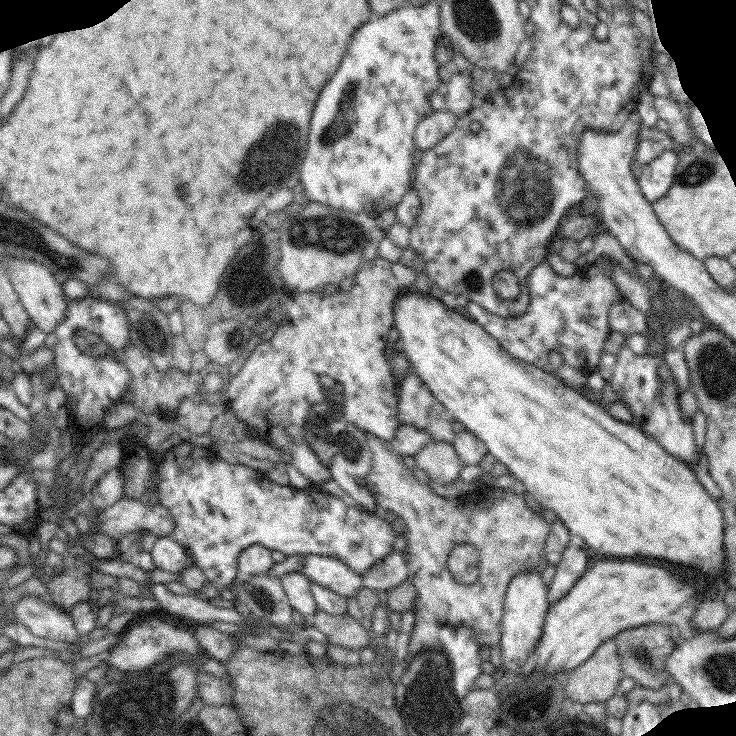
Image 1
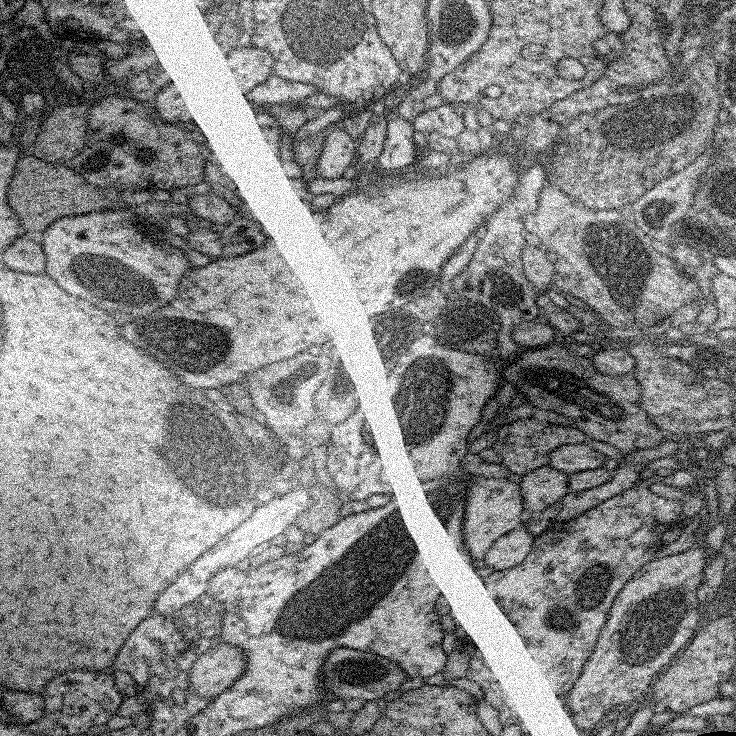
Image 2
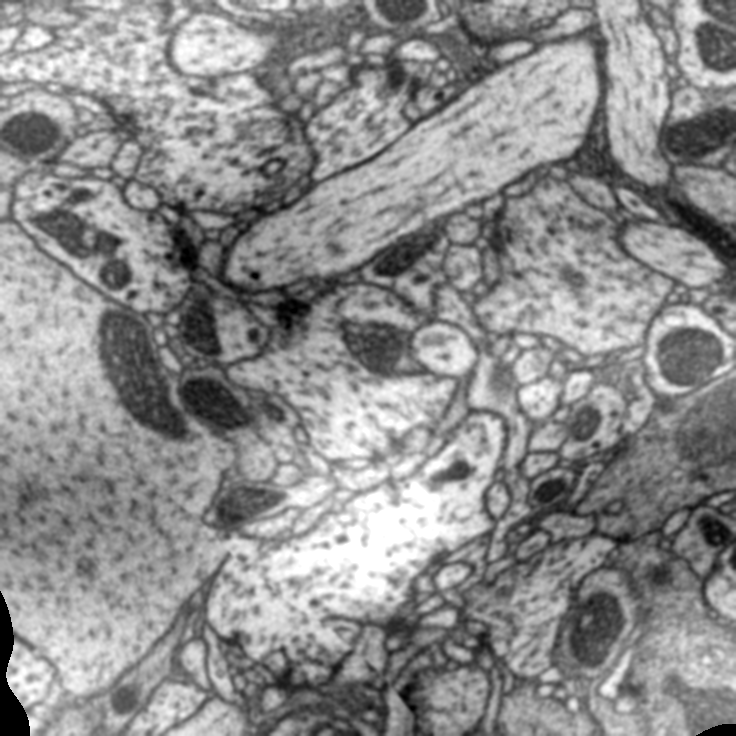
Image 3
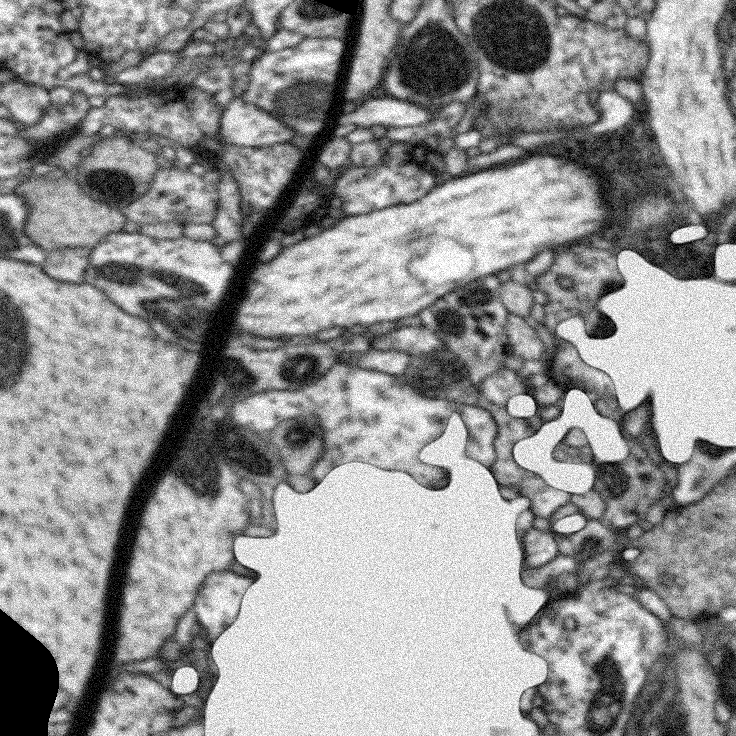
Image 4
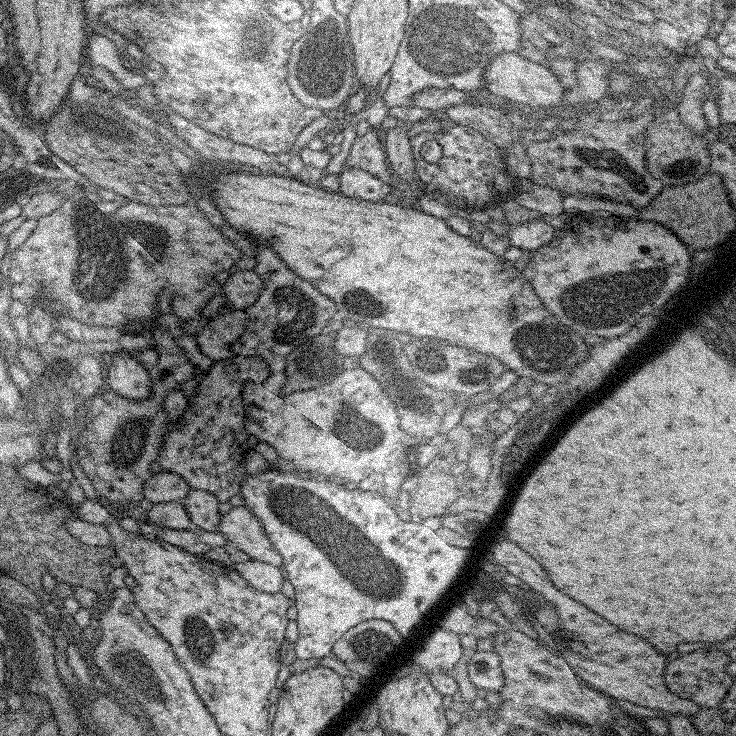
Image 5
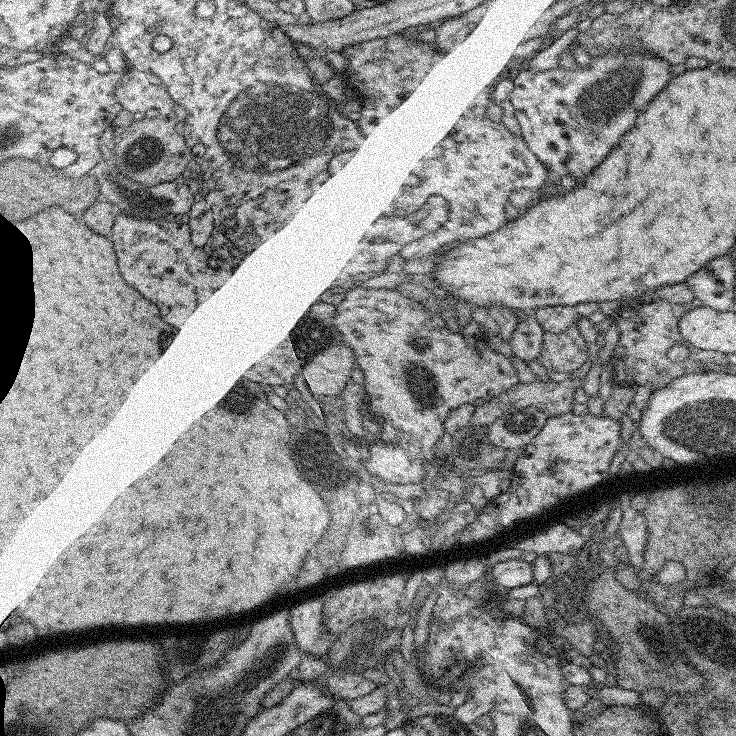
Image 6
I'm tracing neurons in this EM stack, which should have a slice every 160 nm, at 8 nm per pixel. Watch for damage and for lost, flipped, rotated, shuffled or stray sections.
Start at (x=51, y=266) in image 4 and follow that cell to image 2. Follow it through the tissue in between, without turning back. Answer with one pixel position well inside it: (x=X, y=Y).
(x=30, y=258)

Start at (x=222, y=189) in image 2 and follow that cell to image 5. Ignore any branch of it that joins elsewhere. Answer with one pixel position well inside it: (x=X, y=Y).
(x=493, y=125)

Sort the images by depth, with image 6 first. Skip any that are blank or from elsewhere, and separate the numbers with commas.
6, 1, 3, 4, 5, 2

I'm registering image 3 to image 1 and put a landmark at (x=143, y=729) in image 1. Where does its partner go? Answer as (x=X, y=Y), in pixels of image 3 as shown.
(x=601, y=619)

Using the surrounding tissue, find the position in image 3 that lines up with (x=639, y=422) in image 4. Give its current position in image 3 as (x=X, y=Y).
(x=615, y=355)

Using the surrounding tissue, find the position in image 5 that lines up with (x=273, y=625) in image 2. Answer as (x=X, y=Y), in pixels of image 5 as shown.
(x=415, y=588)

